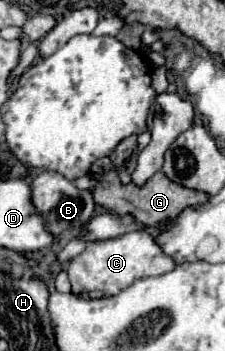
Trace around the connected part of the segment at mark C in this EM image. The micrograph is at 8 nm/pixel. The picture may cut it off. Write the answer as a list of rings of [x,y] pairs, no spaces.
[[[130,231],[114,239],[90,241],[88,247],[68,263],[66,271],[72,283],[72,293],[84,299],[94,299],[94,297],[118,295],[134,281],[144,277],[164,275],[174,267],[176,263],[162,251],[162,247],[158,247],[158,243],[146,231]]]

